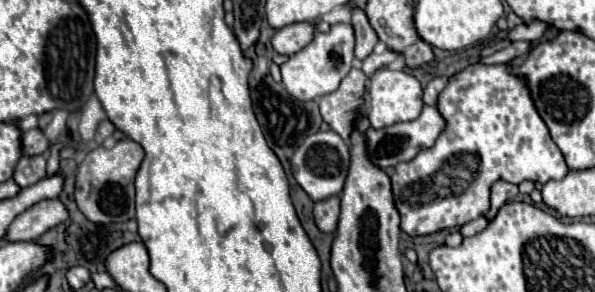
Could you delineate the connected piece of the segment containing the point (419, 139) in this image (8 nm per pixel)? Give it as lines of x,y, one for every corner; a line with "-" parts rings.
425,105
421,115
407,123
395,123
385,129
367,129
367,143
369,143
369,155
371,161
379,167
395,167
401,161
411,161
421,149
433,147
439,133
445,129
445,119
439,115
439,109
435,105

